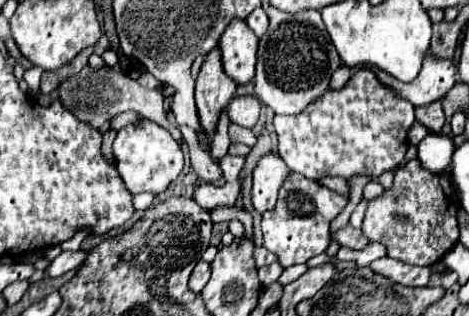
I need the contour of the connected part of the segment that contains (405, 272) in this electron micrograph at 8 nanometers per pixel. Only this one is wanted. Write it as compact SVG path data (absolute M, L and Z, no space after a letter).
M382 257L370 263L372 271L378 275L384 275L400 285L408 287L424 287L430 281L430 267L412 267L404 265L402 261L396 261L392 257Z

